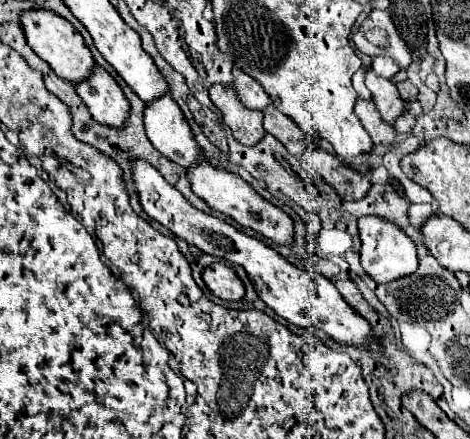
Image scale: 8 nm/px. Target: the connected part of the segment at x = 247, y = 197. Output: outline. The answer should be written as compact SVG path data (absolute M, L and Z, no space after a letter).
M200 160L196 166L186 168L186 178L190 182L192 192L198 198L202 198L212 210L218 210L218 212L230 216L242 228L250 228L250 230L254 230L254 232L262 234L264 238L270 238L278 244L290 244L292 242L292 234L294 234L292 218L284 210L280 210L278 206L270 204L260 194L256 194L256 190L250 184L246 184L240 176L226 172L226 170L220 170L220 168L214 168L206 160Z

